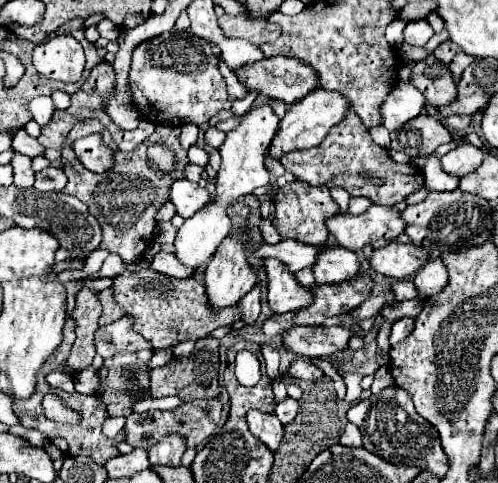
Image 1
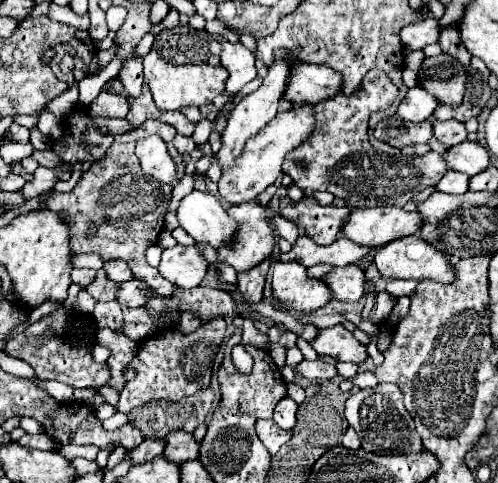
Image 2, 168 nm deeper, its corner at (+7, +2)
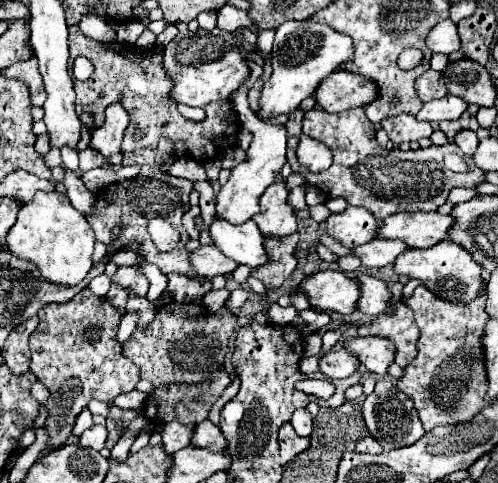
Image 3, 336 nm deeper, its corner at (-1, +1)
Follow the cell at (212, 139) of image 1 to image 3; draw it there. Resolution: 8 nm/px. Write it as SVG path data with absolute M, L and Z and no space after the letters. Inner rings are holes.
M259 30L256 49L253 52L258 56L264 58L272 52L275 31L274 30Z

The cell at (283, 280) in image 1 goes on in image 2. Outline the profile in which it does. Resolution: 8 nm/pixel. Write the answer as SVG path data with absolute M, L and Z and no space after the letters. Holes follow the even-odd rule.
M296 261L272 263L272 295L284 309L316 311L332 299L332 291L322 279L308 275L308 269Z

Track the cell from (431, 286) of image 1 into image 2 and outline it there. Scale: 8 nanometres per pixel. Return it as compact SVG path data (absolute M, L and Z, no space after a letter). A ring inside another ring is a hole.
M388 281L386 283L386 291L388 293L392 293L392 295L396 295L396 297L400 297L400 295L410 295L412 291L414 291L414 285L418 285L418 281L414 283L414 281Z

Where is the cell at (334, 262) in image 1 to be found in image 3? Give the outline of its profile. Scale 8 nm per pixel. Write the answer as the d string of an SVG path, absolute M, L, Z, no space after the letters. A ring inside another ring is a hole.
M360 272L356 282L360 286L360 298L356 302L356 308L360 312L364 312L368 316L378 316L382 312L388 312L390 290L388 290L384 280Z

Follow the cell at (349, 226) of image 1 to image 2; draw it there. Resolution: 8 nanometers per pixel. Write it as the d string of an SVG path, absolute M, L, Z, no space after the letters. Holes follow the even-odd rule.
M398 207L354 209L342 229L342 235L360 245L382 247L390 241L414 235L422 223L424 217L420 217L418 211L408 213Z

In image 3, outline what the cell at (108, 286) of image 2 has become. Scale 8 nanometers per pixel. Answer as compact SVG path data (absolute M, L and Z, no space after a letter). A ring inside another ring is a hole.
M128 266L128 268L118 268L114 278L112 278L112 284L120 284L122 288L138 294L138 296L146 296L148 292L148 280L144 274L140 274L134 266Z

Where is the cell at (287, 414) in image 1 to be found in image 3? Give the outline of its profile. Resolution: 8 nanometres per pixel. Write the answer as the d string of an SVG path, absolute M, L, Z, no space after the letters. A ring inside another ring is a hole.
M300 408L300 410L294 412L290 424L294 426L294 430L300 436L310 436L310 432L312 432L312 414L306 408Z

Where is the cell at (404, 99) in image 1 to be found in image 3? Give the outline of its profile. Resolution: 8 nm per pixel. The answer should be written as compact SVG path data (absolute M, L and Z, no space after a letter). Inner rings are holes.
M446 94L444 98L424 102L424 106L422 106L422 110L416 114L416 118L424 120L424 122L442 122L442 120L460 118L460 114L462 114L464 110L468 110L468 104L466 104L462 98Z

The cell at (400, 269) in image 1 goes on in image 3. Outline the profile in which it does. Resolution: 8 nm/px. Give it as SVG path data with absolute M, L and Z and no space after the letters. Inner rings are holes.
M442 240L430 248L408 248L404 250L396 262L392 264L396 274L406 274L408 278L418 278L428 290L432 290L440 298L448 298L450 302L470 302L476 298L478 288L482 284L482 268L472 260L462 246L452 244L450 240Z

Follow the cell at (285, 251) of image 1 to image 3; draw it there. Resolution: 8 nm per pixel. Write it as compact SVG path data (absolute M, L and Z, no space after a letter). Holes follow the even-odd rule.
M374 238L374 240L354 248L352 254L362 260L364 268L382 268L386 264L392 264L398 258L398 254L402 254L406 248L408 246L404 246L404 242Z

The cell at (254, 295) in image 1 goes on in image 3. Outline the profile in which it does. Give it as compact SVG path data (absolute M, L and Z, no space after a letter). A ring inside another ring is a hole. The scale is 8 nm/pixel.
M292 234L286 238L268 238L264 242L268 262L258 268L252 268L252 276L264 282L266 288L272 288L272 290L280 288L282 282L292 274L296 266L296 258L294 258L296 242L298 242L298 234Z

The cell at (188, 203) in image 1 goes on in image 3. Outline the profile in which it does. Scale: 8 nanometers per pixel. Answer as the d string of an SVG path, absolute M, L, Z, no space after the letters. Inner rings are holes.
M214 218L208 226L212 244L228 258L236 260L238 264L246 264L256 268L266 264L268 256L264 252L264 238L258 226L248 220L244 224L230 224L224 218Z

